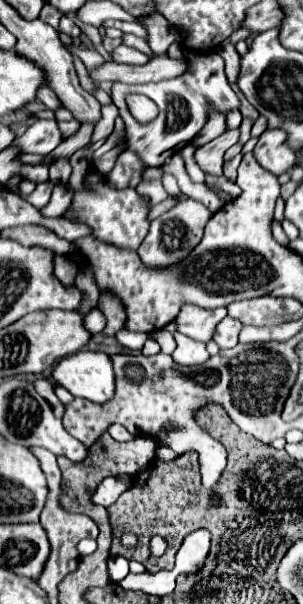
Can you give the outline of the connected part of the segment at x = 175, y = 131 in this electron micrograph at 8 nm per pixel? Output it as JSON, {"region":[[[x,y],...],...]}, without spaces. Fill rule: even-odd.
{"region":[[[187,51],[189,57],[189,67],[183,75],[175,79],[165,79],[159,83],[145,83],[145,85],[123,85],[123,83],[113,83],[111,89],[111,99],[119,109],[119,115],[125,121],[127,127],[127,147],[135,151],[147,167],[161,167],[163,161],[167,159],[165,153],[177,151],[179,147],[187,145],[207,123],[211,111],[219,111],[227,115],[233,109],[239,109],[239,97],[233,93],[233,89],[227,83],[225,71],[223,71],[223,57],[217,51],[209,53],[193,53]],[[145,91],[145,97],[149,97],[157,109],[159,115],[151,123],[139,123],[127,109],[125,97],[129,93],[139,93]]]}

